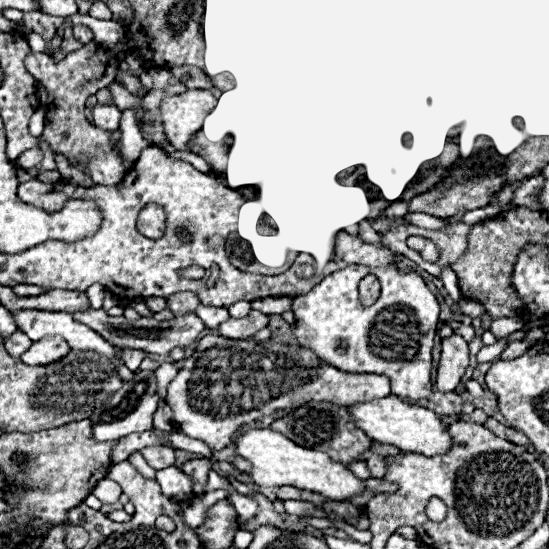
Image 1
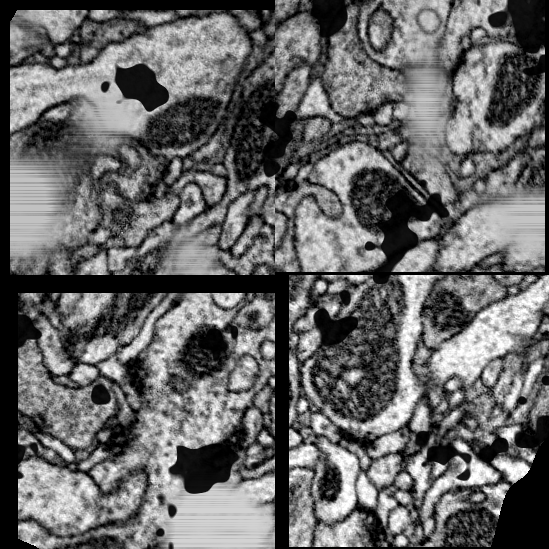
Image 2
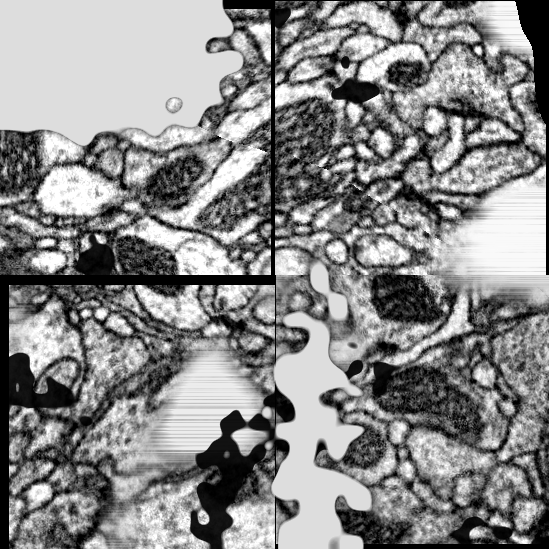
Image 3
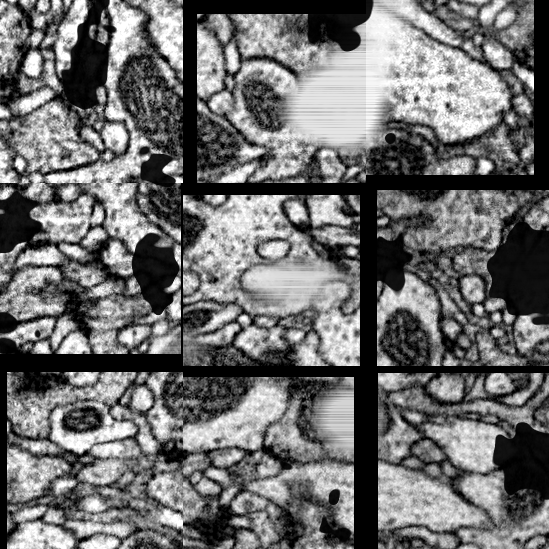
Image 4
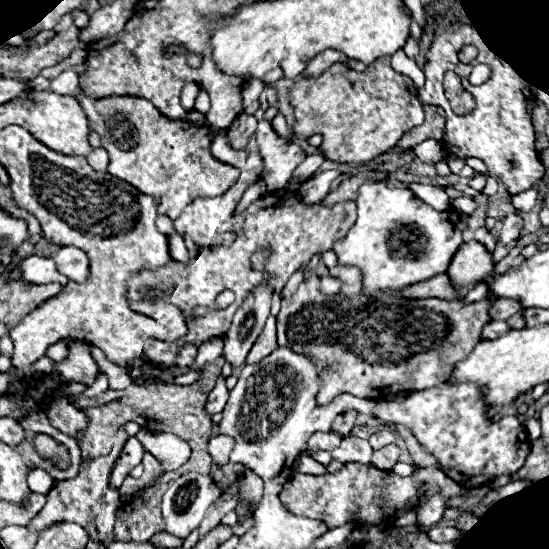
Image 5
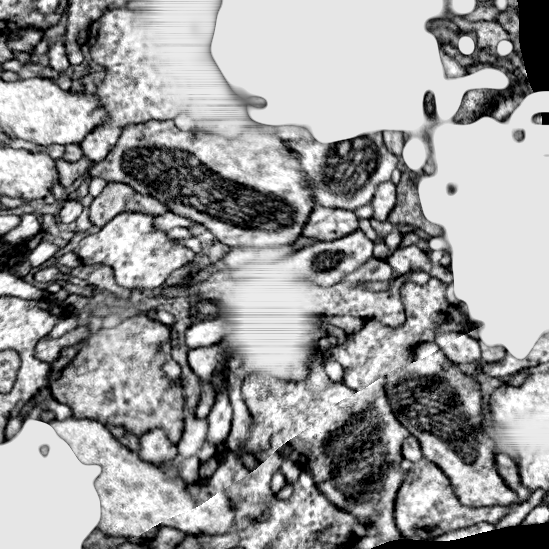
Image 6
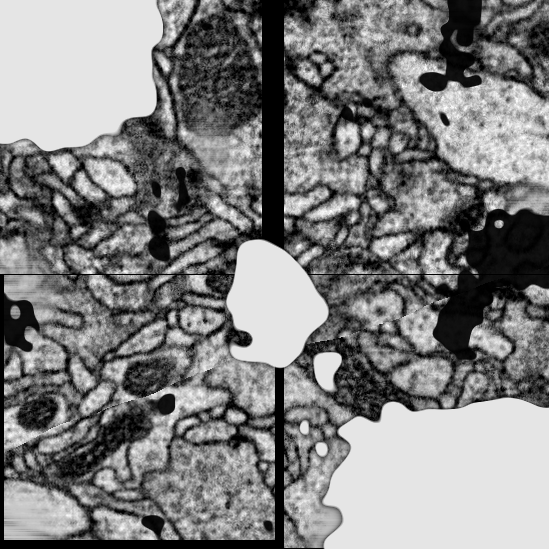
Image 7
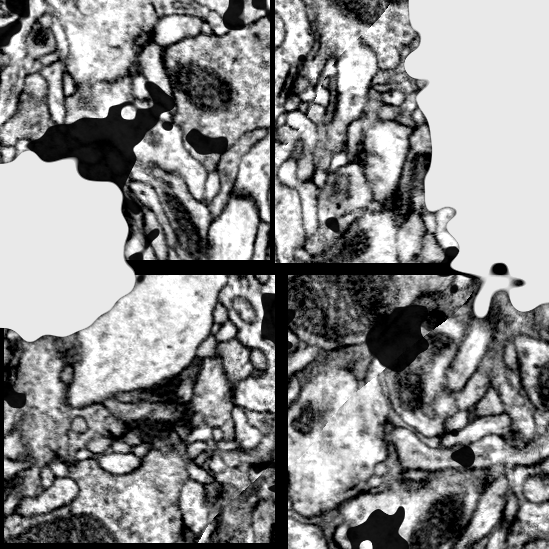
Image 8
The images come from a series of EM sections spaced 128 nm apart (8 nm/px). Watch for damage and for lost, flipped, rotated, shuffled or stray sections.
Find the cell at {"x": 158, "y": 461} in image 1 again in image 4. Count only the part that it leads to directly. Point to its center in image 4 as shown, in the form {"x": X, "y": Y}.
{"x": 122, "y": 450}

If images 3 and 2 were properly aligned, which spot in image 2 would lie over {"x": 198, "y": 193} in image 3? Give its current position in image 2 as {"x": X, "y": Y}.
{"x": 414, "y": 300}

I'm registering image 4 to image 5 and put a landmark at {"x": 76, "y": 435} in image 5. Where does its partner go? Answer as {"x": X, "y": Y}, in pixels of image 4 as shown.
{"x": 25, "y": 270}

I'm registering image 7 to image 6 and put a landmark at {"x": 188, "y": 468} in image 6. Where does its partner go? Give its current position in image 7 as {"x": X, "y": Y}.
{"x": 381, "y": 119}

